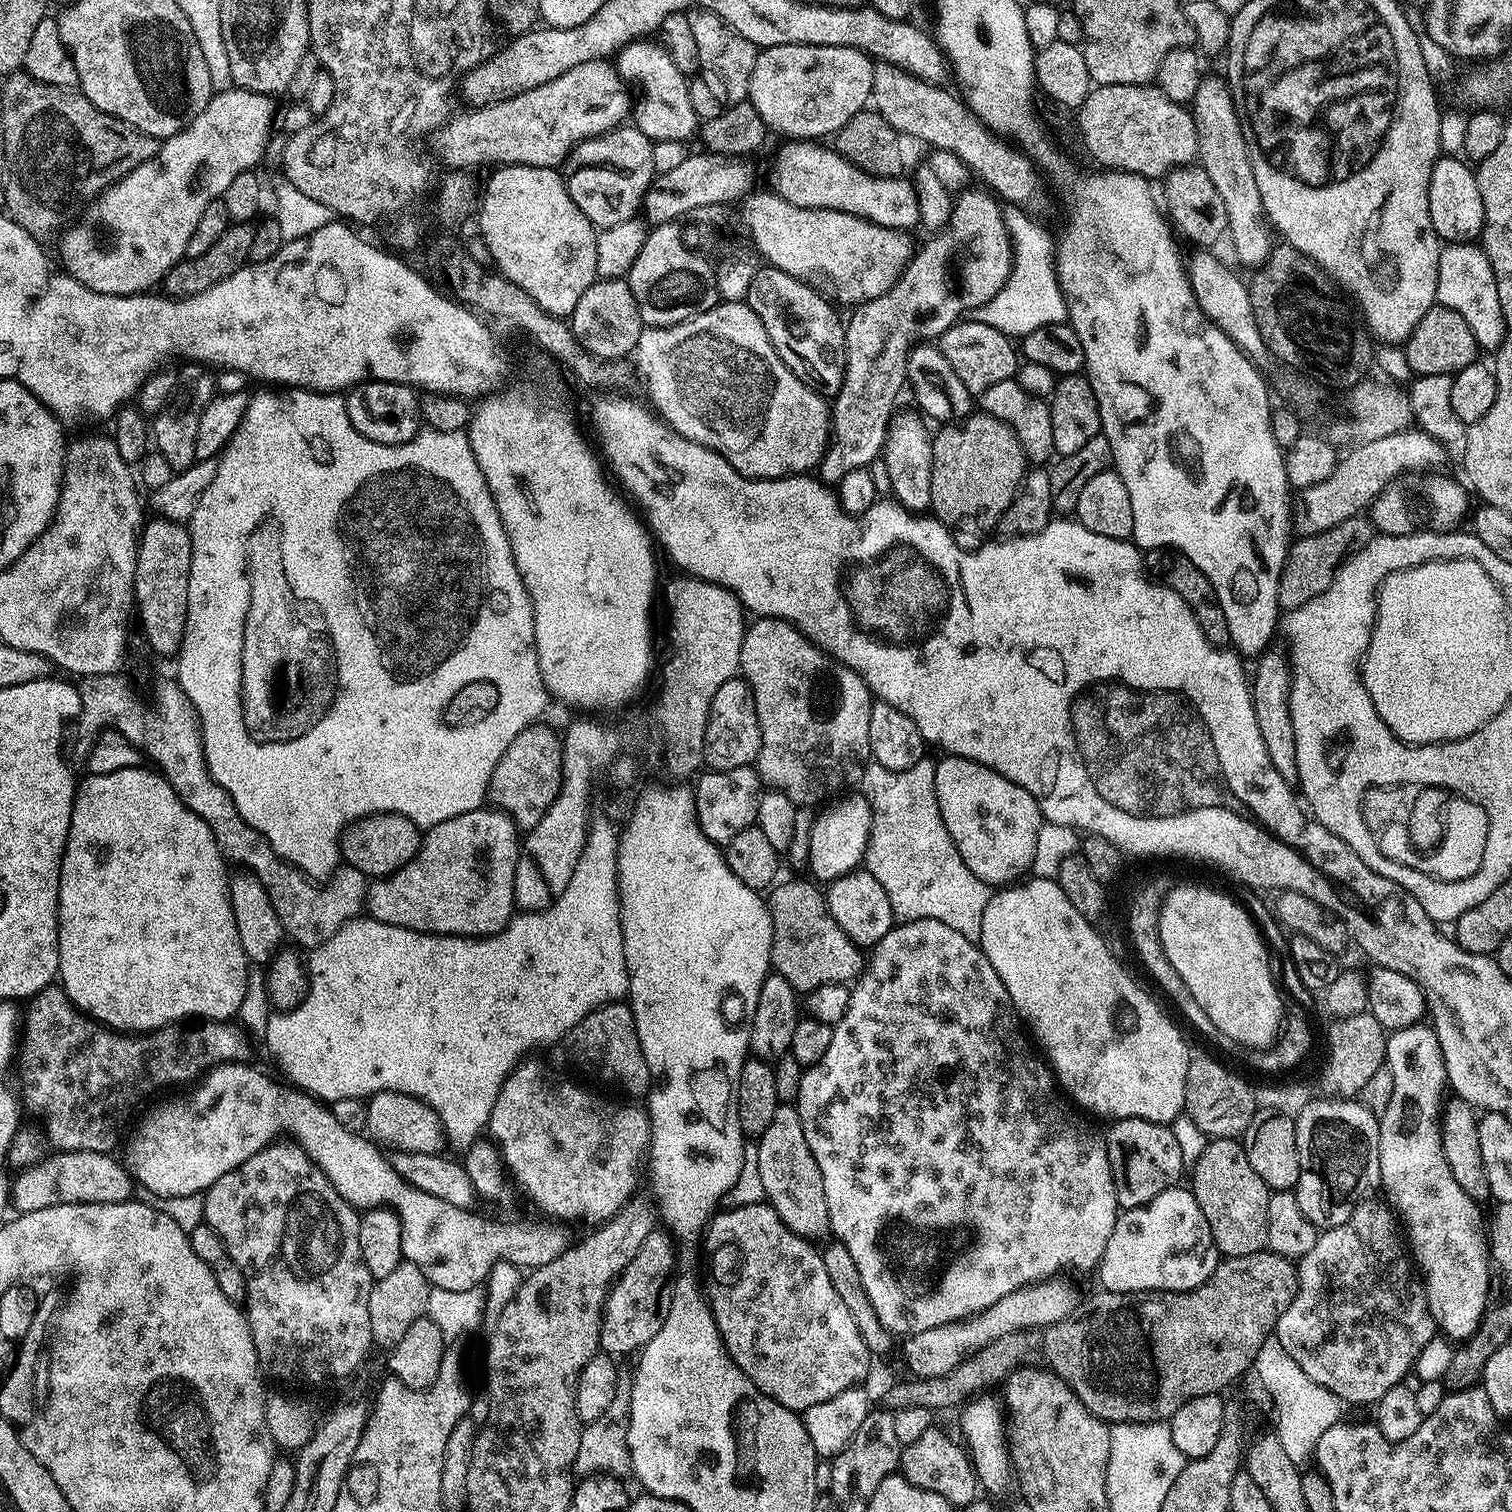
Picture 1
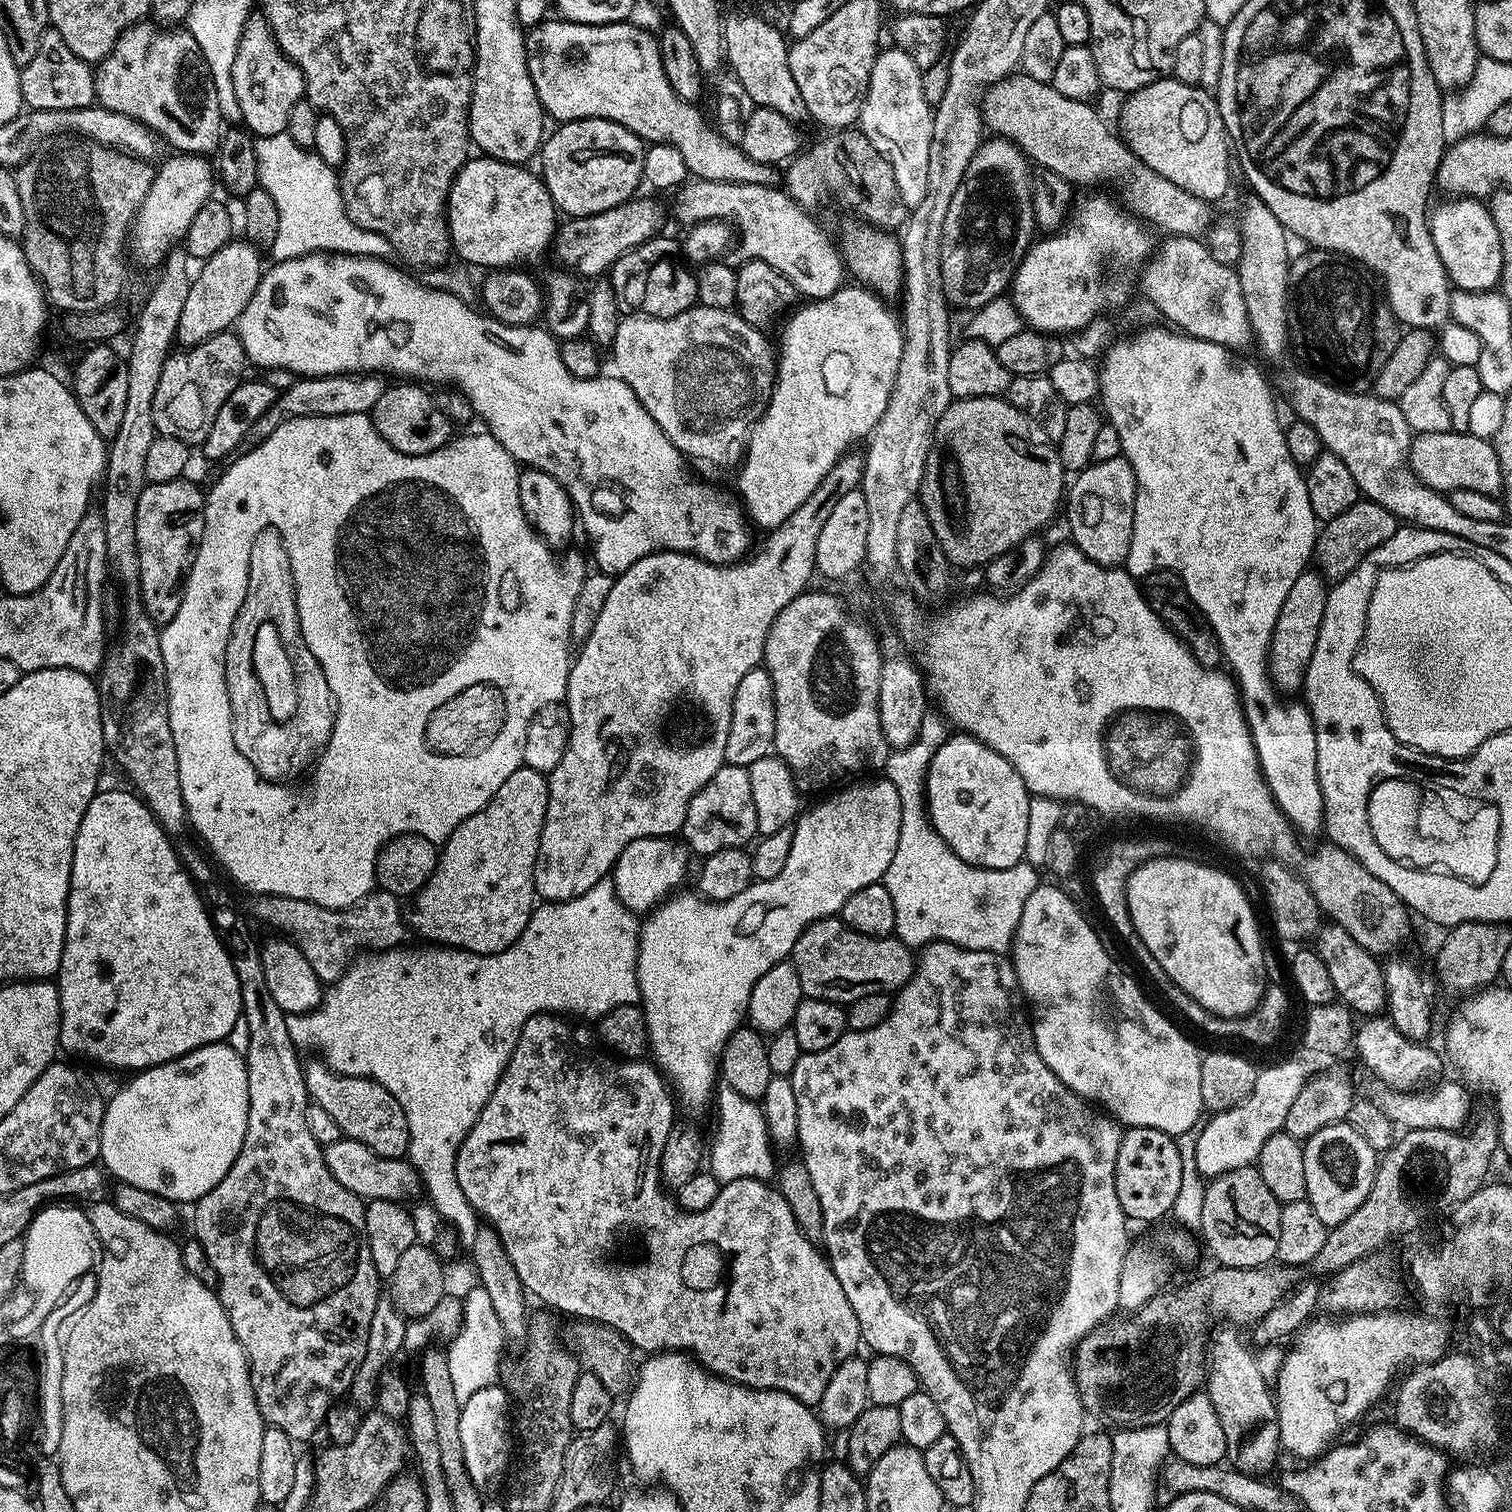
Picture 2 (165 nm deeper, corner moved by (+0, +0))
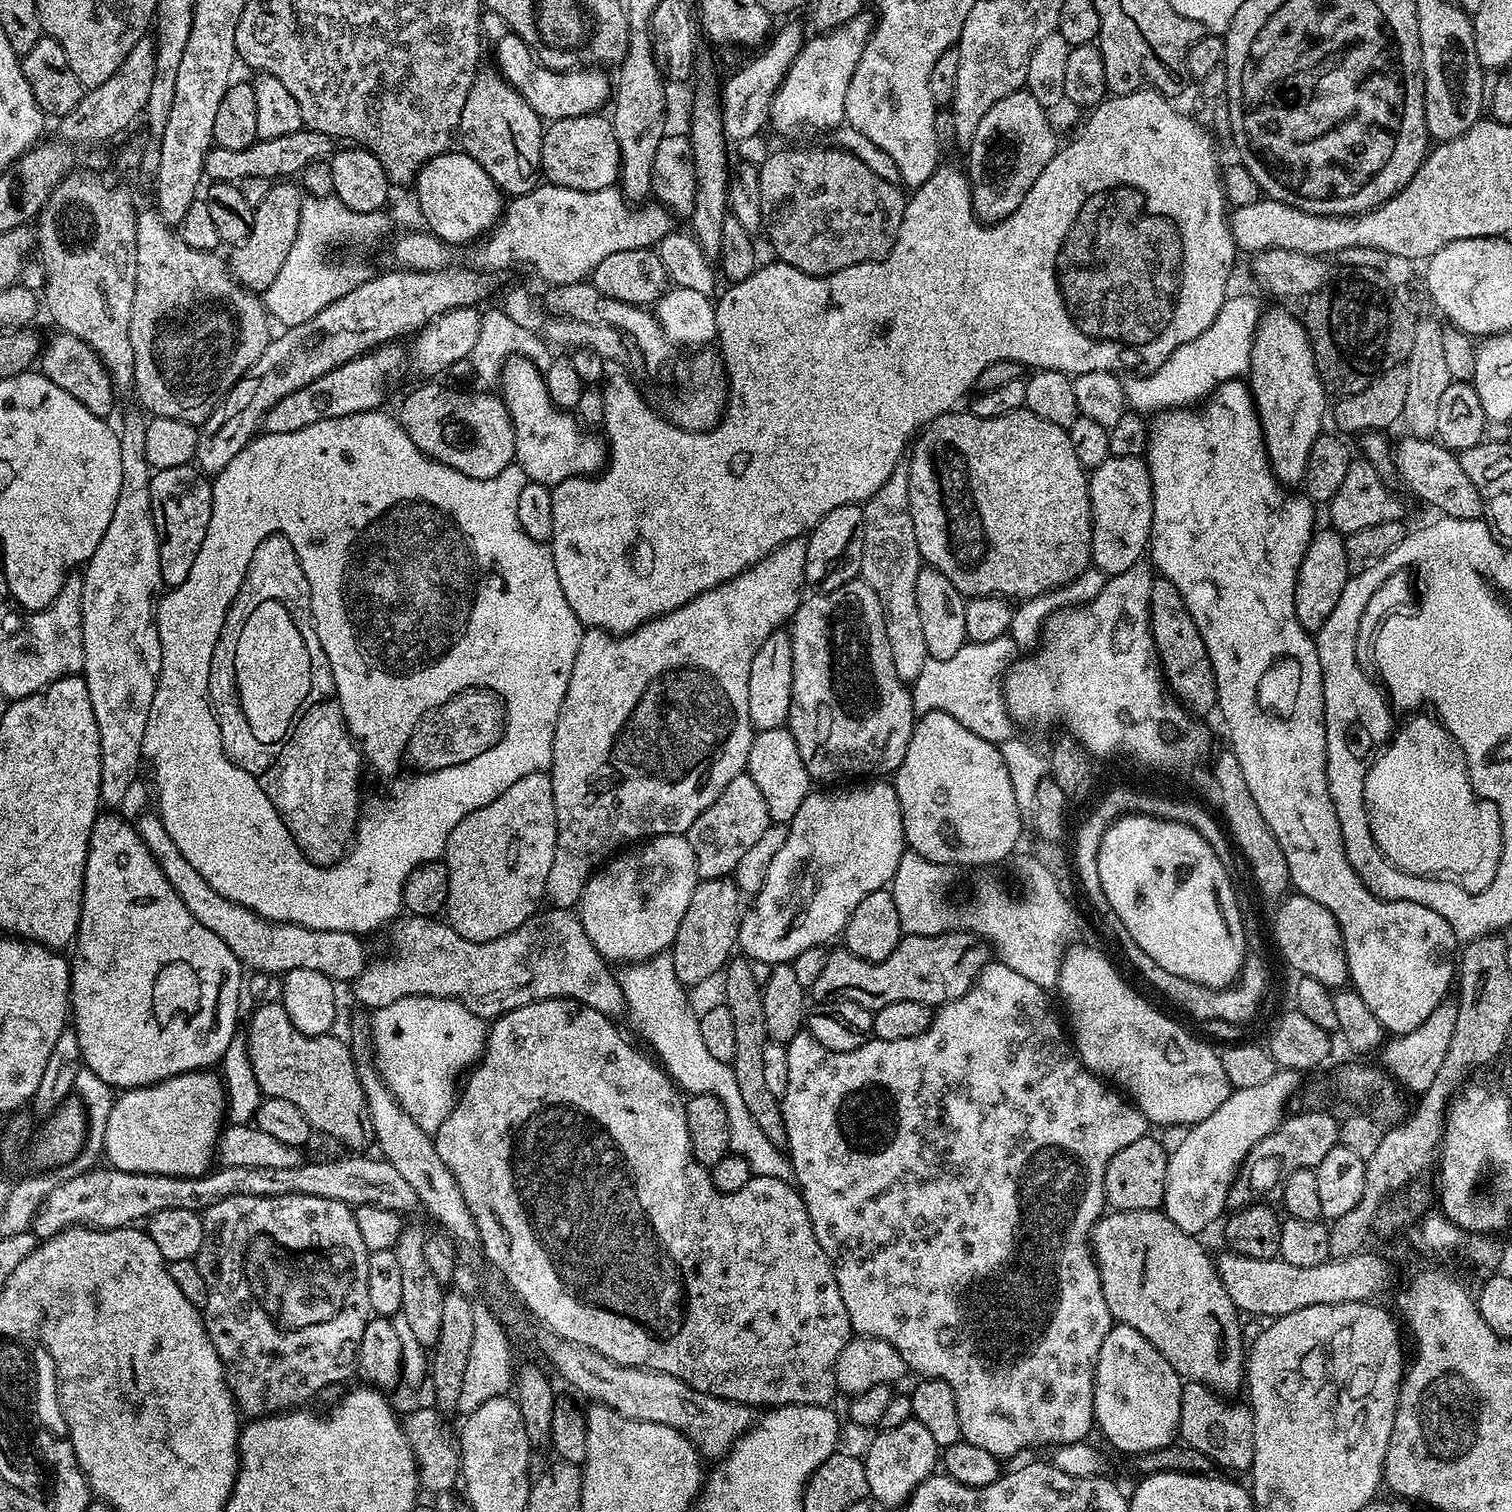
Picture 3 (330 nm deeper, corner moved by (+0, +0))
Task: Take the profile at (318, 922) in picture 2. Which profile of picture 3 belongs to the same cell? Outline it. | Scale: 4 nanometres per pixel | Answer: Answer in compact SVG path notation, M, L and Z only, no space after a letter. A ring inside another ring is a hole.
M545 907L543 910L536 911L535 914L525 924L518 926L518 930L510 930L510 934L506 934L502 938L494 938L490 942L470 942L466 938L462 938L462 934L458 934L452 929L451 924L440 918L429 918L427 916L405 915L403 918L397 919L391 925L392 931L392 952L396 956L388 956L385 960L373 959L364 972L356 979L351 981L352 996L367 1010L375 1010L377 1008L385 1008L394 1002L398 1002L398 998L406 998L407 996L449 996L452 1000L461 1000L464 1005L472 1011L475 1016L480 1016L485 1022L491 1022L496 1017L501 1016L504 1012L514 1010L518 1006L526 1006L533 1004L539 1000L558 1000L567 998L576 1000L580 1004L590 1006L594 1010L598 1010L604 1016L616 1018L616 1015L625 1011L624 995L620 989L619 979L608 970L609 965L595 946L590 942L588 935L584 933L584 927L580 921L579 915L575 911L567 908Z

